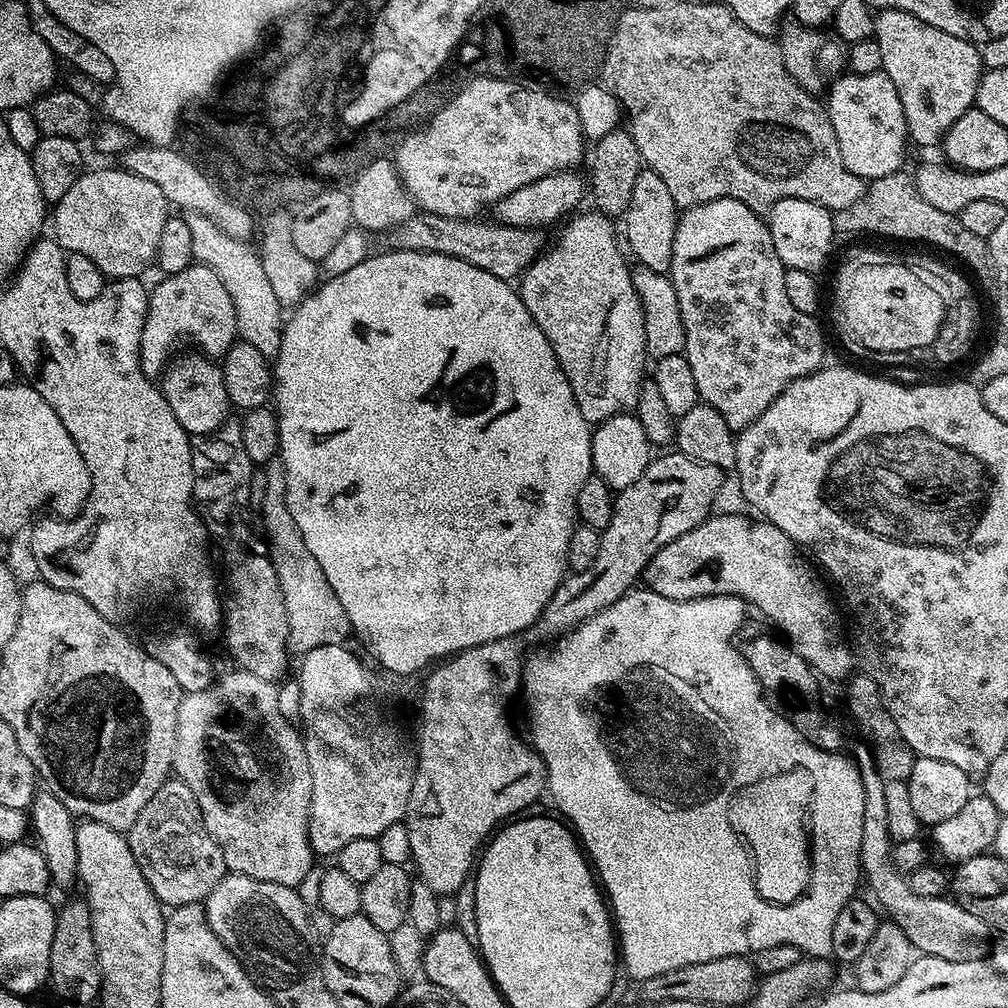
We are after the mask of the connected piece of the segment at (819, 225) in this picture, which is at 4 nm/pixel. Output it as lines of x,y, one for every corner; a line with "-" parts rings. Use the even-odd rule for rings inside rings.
782,198
782,202
774,202
774,206
768,209
766,223
770,230
770,238
774,242
774,250
785,268
820,274
824,263
828,260
828,255
832,252
832,236
837,235
833,213
827,208
818,206
818,202
806,202
806,198

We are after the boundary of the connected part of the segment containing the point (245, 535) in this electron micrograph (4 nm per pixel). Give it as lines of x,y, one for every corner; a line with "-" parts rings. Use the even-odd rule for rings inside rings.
229,418
217,432
193,439
192,465
194,466
192,499
201,517
208,522
213,520
220,528
229,528
244,543
241,545
246,546
247,551
259,556
265,555
265,541
252,533
254,507
250,502
250,482
254,463
242,444
240,420

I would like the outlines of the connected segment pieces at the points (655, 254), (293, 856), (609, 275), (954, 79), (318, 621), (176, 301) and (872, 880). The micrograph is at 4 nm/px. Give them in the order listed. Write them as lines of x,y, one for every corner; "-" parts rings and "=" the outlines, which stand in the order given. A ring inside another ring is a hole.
641,170
635,179
628,211
622,217
624,232
628,235
626,248
629,253
632,251
636,255
634,258
636,264
650,266
650,270
662,273
667,273
671,269
677,219
678,209
674,198
670,198
666,182
662,182
658,174
=
231,671
206,690
181,695
176,711
172,772
175,779
194,790
202,822
210,830
210,838
218,842
229,873
299,889
314,861
308,837
312,783
304,737
301,729
288,721
291,719
286,713
278,710
277,685
273,681
258,678
258,674
=
581,211
563,221
564,229
557,234
556,241
553,244
551,241
519,277
518,291
526,310
530,310
530,318
534,318
534,322
538,322
538,330
546,334
546,342
550,342
570,382
570,390
574,390
582,418
586,418
588,425
595,426
635,409
638,390
646,379
644,360
648,351
642,302
638,298
638,290
634,290
632,268
624,261
621,241
620,244
616,241
613,221
600,211
589,211
=
886,8
877,11
875,17
874,38
882,50
882,71
894,82
898,98
902,98
908,139
915,147
937,147
950,126
975,105
982,75
980,48
909,12
=
278,458
269,460
266,464
266,496
262,501
262,504
258,508
260,513
264,515
264,532
263,535
266,537
267,543
270,545
270,559
272,565
276,567
276,573
278,574
278,582
282,586
284,591
284,597
286,598
286,610
288,611
288,625
290,626
290,634
288,635
288,647
293,653
303,654
314,650
318,646
326,646
327,644
339,644
345,638
344,635
349,635
350,625
346,618
346,610
342,610
342,602
338,602
338,594
334,594
334,590
330,590
330,582
326,582
326,574
322,574
322,566
318,566
318,558
314,558
314,554
310,554
310,549
307,548
306,542
302,542
302,533
298,531
298,526
294,523
294,518
290,518
290,510
286,506
286,474
284,473
284,463
=
193,262
186,270
173,276
165,275
163,279
148,293
148,313
142,326
140,365
150,378
159,377
168,367
183,336
189,336
200,347
197,349
209,358
222,358
238,339
234,302
230,302
226,286
222,286
210,266
=
860,742
856,748
856,756
854,755
854,763
860,770
860,777
862,778
862,790
864,791
864,801
862,802
862,846
860,847
860,867
865,883
874,894
877,907
883,912
891,923
898,926
907,938
910,940
915,951
932,957
943,958
950,962
964,962
974,961
980,959
985,955
986,947
984,943
988,940
990,929
987,922
977,915
964,910
964,908
957,903
955,899
946,896
930,897
926,895
916,894
912,890
909,879
893,866
892,860
892,846
893,839
888,833
886,826
886,788
884,786
884,779
878,774
876,769
876,760
872,756
872,749
868,747
867,743

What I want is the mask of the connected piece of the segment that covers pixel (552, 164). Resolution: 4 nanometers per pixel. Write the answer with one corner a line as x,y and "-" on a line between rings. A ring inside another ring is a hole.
482,80
480,83
472,84
472,87
468,88
468,91
464,92
460,99
456,99
451,107
444,109
444,112
441,112
427,132
423,132
423,135
415,136
415,139
408,140
404,145
403,151
400,152
400,169
404,173
404,178
407,180
409,188
411,188
413,202
417,209
430,214
445,216
446,218
454,218
455,220
467,220
479,217
481,215
480,211
487,204
488,207
495,205
496,201
501,200
506,194
526,186
538,178
546,178
555,172
575,169
577,167
576,163
584,156
584,144
586,145
586,137
582,126
578,122
578,114
573,112
568,105
562,105
560,101
550,99
547,94
540,94
538,90
518,88
515,84
507,81

